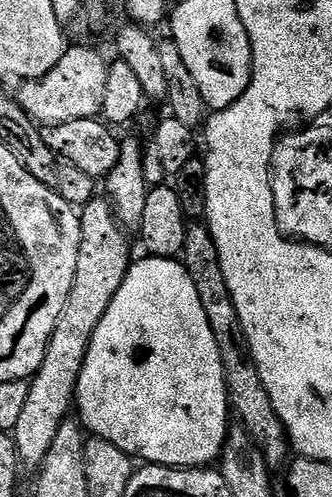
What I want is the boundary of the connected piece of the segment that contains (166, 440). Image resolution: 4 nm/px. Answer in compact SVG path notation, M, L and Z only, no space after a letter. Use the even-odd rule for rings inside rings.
M144 256L144 261L136 260L125 275L125 283L121 283L121 291L113 295L113 303L109 303L109 311L97 323L97 331L93 331L93 339L87 348L85 361L81 367L79 382L75 388L74 412L84 430L92 437L100 437L113 447L121 447L132 459L148 465L172 465L175 469L194 469L211 467L223 455L223 444L227 438L229 420L232 416L231 403L227 399L225 371L221 367L221 351L217 351L217 339L213 339L213 331L209 328L209 319L205 319L205 307L201 307L201 299L197 299L197 287L193 287L193 279L189 279L187 269L178 260L169 257Z

